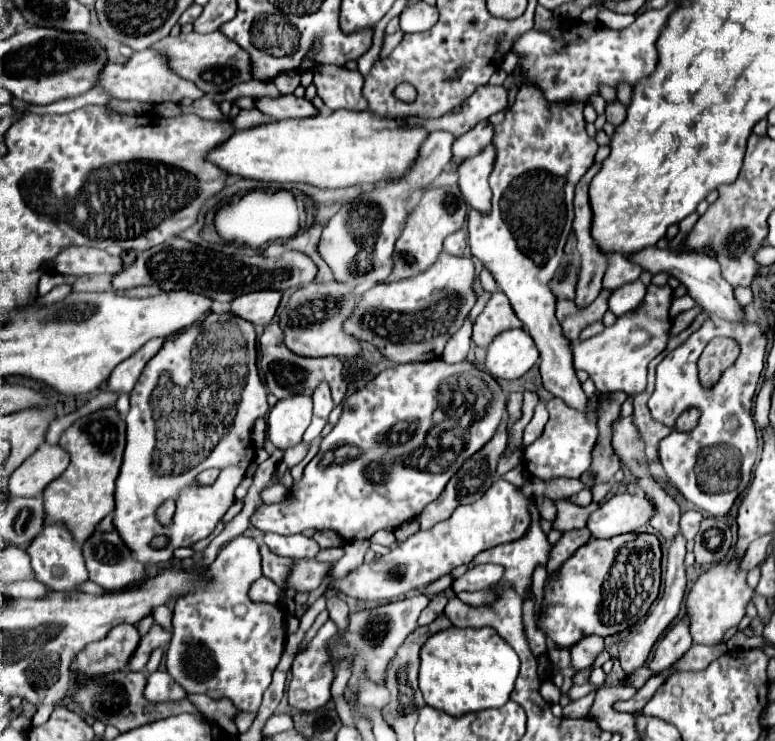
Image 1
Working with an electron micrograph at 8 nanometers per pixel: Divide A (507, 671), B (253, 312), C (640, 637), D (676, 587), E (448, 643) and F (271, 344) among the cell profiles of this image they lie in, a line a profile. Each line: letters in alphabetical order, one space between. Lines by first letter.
A E
B
C D
F

